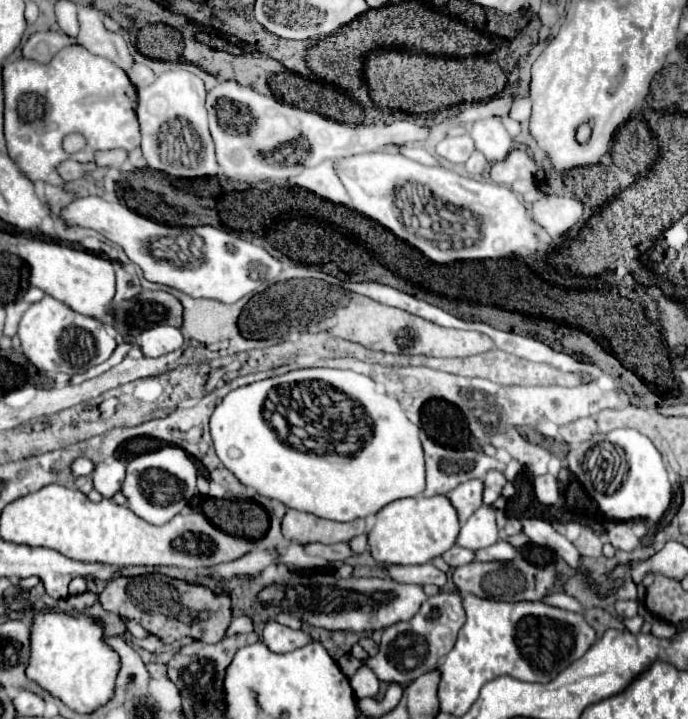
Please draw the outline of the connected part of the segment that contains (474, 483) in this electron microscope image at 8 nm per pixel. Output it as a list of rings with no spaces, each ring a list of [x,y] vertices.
[[[467,480],[445,494],[449,502],[455,506],[459,522],[463,524],[483,502],[483,482],[481,480]]]

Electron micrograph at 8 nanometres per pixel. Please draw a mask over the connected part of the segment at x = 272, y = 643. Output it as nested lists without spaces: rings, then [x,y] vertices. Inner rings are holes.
[[[275,620],[267,622],[265,628],[263,628],[263,634],[261,634],[265,646],[271,650],[271,652],[277,652],[277,654],[285,654],[285,652],[291,652],[291,650],[297,650],[305,644],[311,642],[311,636],[303,630],[291,630]]]

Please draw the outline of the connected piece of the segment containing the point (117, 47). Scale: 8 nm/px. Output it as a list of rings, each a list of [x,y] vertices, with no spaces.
[[[79,6],[77,18],[79,18],[77,42],[85,46],[89,52],[113,60],[119,68],[127,72],[133,64],[129,44],[121,34],[109,32],[103,26],[103,12],[95,10],[93,6]]]

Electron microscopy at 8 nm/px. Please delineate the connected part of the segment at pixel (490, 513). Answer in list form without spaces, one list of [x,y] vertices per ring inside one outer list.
[[[499,498],[493,508],[481,506],[463,526],[457,536],[457,544],[467,550],[481,550],[497,542],[495,512],[505,506],[505,498]]]

